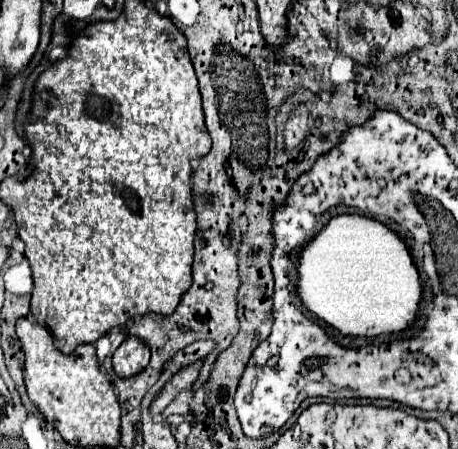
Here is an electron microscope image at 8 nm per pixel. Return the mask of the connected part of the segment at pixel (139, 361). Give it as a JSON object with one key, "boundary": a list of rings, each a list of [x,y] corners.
{"boundary":[[[127,337],[113,353],[113,369],[121,379],[135,377],[149,363],[149,349],[137,337]]]}

